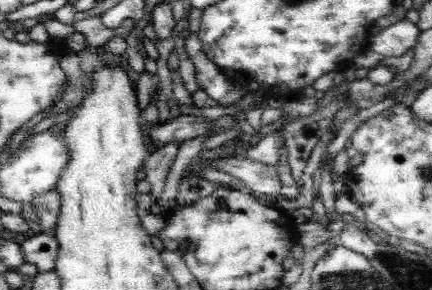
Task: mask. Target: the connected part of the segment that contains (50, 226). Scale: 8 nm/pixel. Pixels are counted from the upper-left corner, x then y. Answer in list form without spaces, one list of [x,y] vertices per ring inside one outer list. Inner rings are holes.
[[[56,189],[22,202],[19,215],[26,222],[30,234],[53,231],[60,214],[60,197]]]

